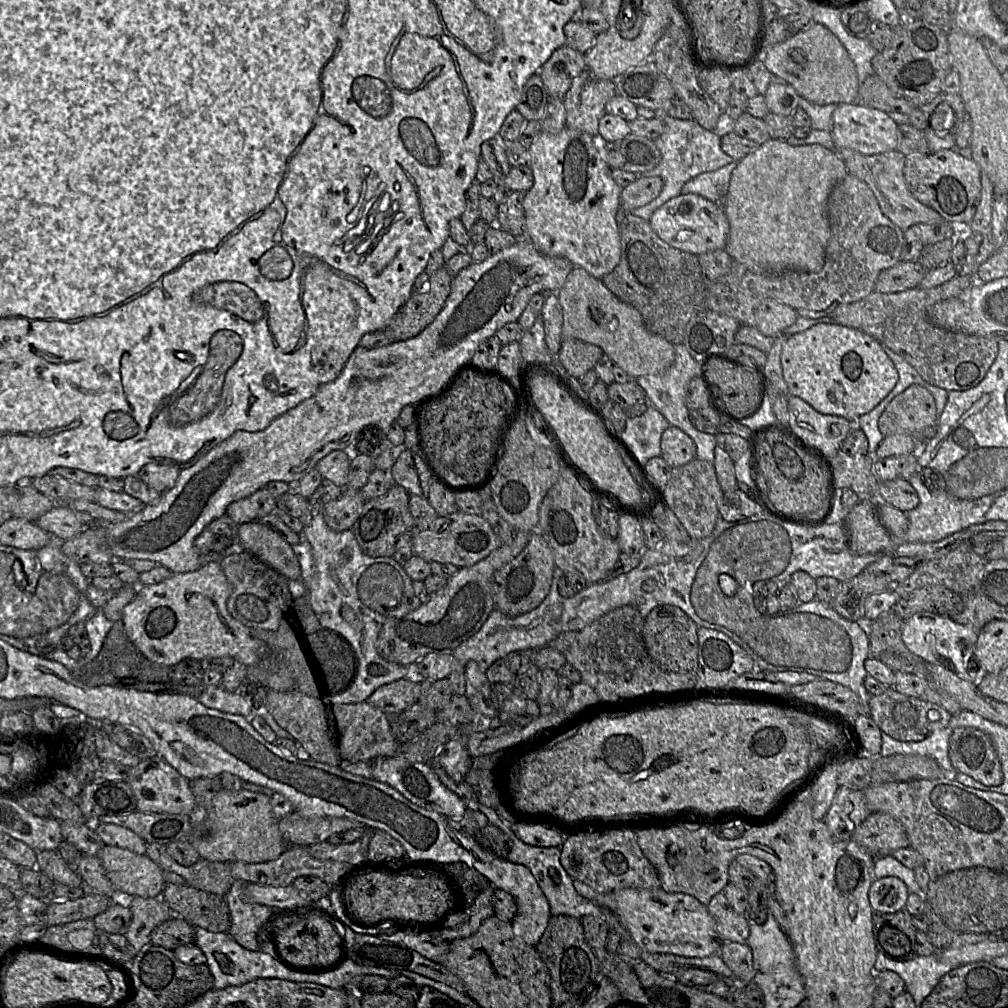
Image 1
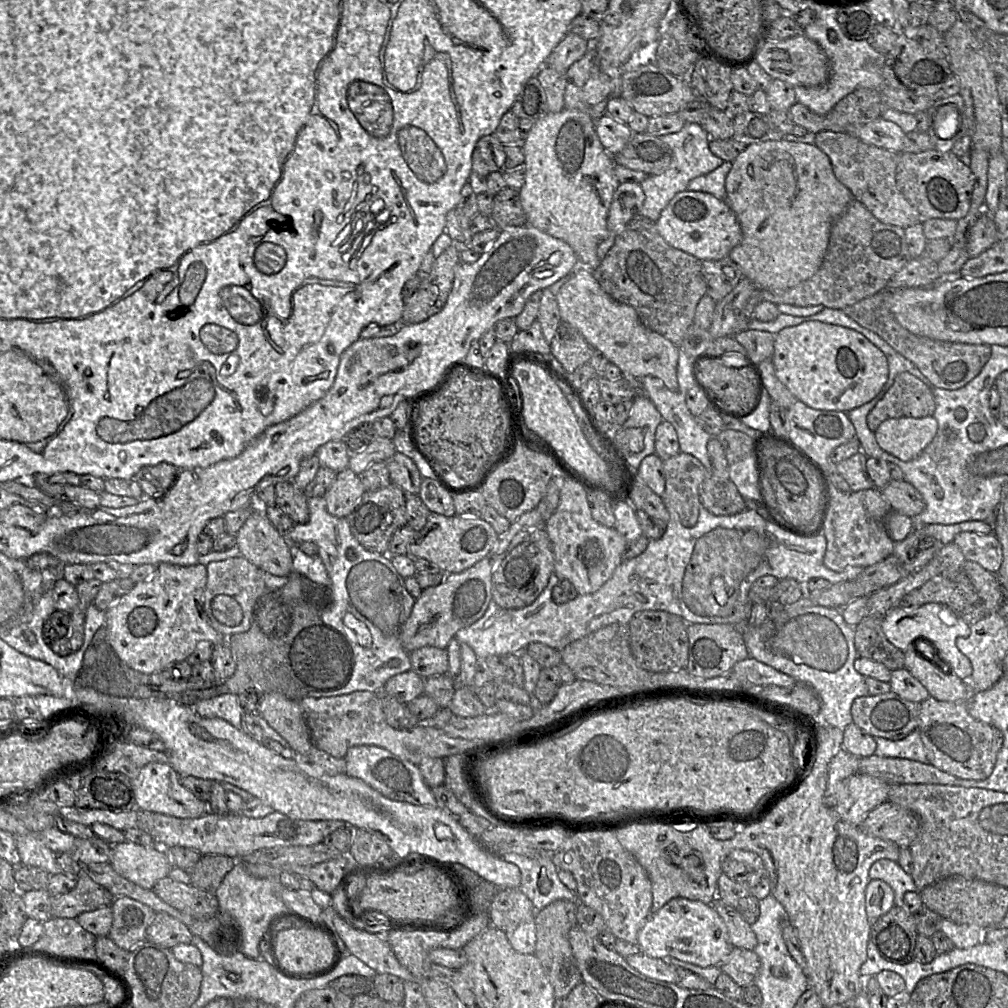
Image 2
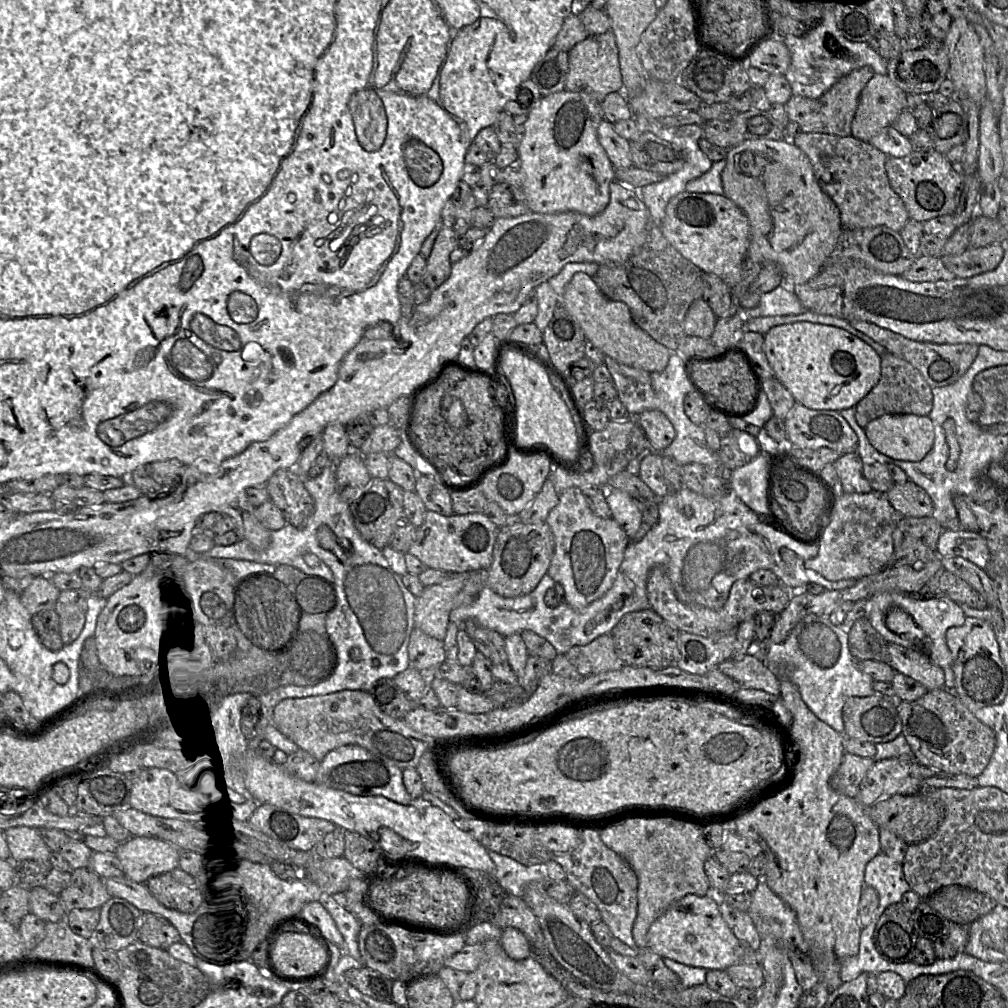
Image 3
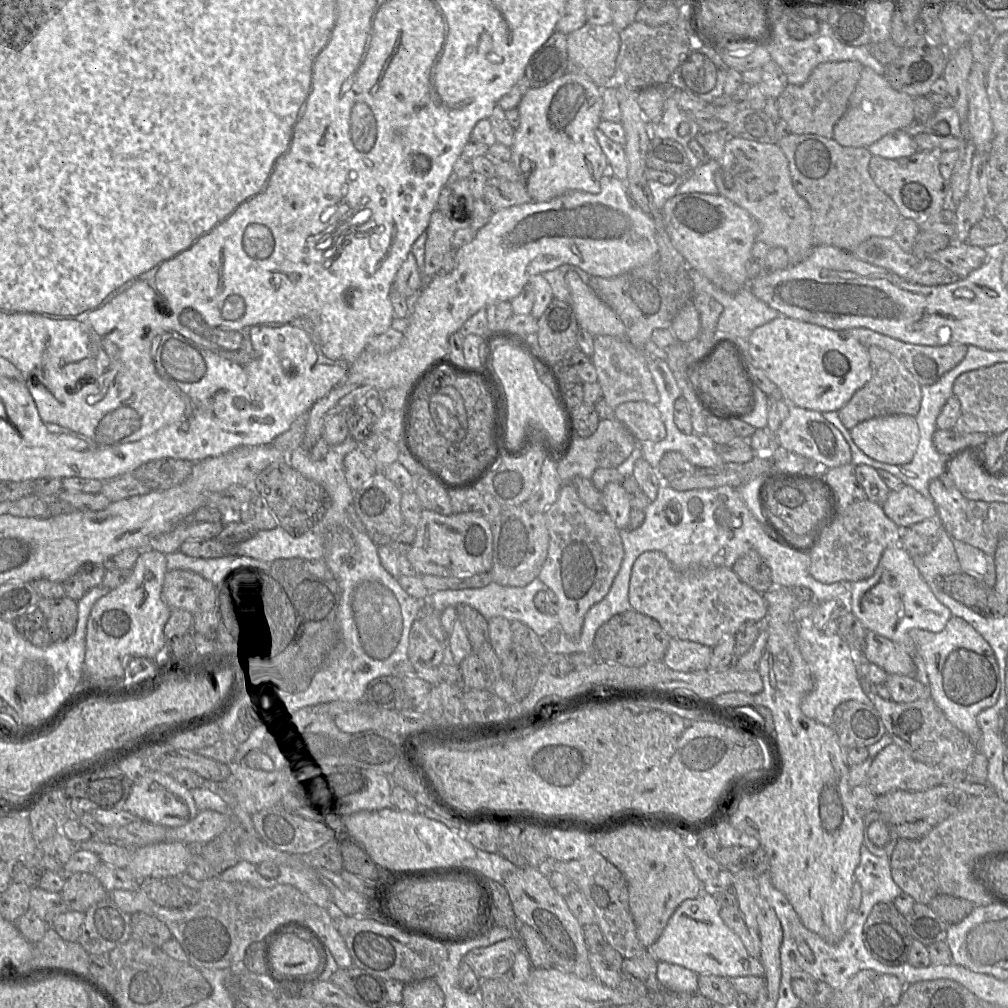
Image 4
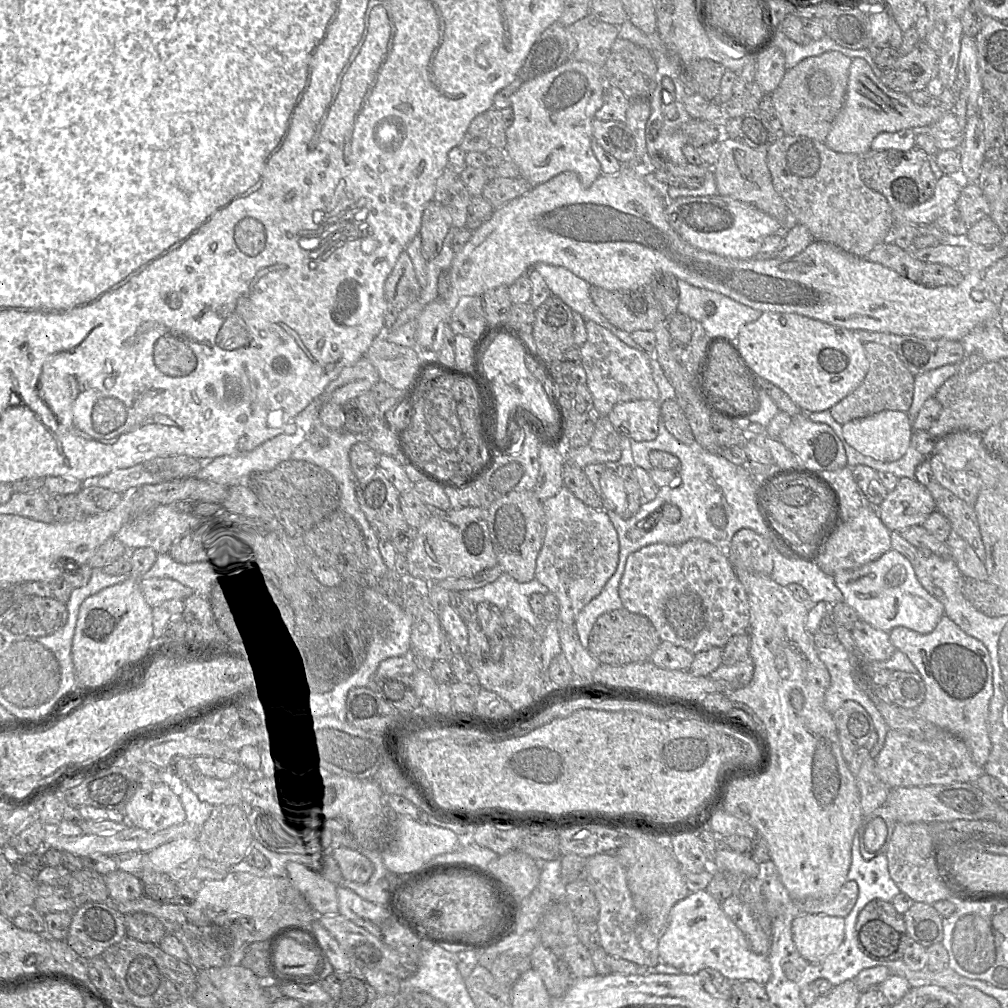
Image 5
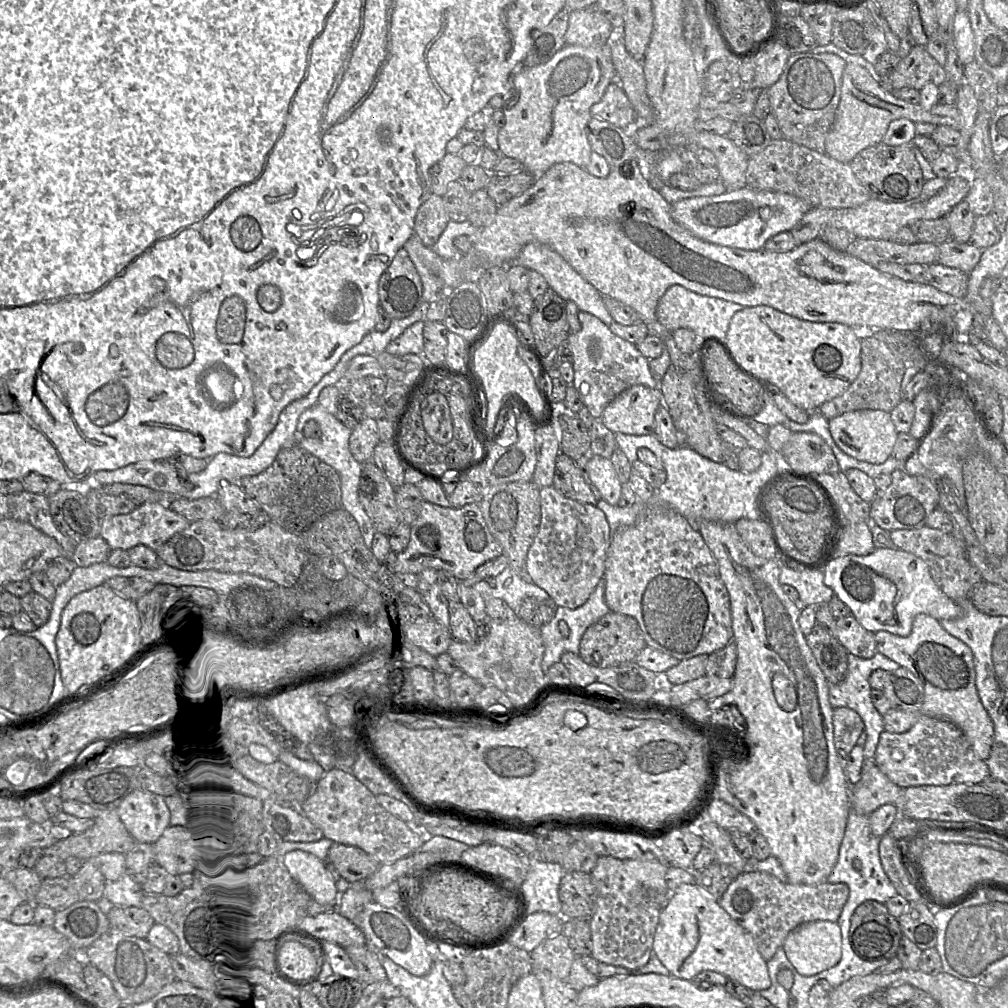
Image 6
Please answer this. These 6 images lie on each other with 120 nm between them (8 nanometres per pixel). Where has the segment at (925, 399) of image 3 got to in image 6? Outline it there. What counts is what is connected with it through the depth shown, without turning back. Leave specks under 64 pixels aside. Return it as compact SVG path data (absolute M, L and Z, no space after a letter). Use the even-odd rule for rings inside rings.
M864 336L861 341L861 368L855 380L841 395L820 405L819 411L826 419L845 412L873 409L890 412L902 401L902 380L906 364L890 348L873 336Z

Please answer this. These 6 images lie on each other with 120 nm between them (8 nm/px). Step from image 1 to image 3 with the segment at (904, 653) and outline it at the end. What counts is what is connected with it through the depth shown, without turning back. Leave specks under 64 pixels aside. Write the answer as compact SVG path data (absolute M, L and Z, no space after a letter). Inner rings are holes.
M867 618L856 620L847 632L849 651L856 661L873 660L888 664L888 642Z

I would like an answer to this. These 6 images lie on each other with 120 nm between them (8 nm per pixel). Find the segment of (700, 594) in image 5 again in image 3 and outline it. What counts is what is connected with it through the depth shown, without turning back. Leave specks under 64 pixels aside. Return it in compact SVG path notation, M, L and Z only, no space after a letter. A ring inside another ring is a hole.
M656 565L650 570L646 589L649 608L654 610L679 632L700 636L710 636L714 633L736 629L741 622L748 618L753 618L761 611L770 611L778 614L787 606L792 596L791 591L782 586L779 581L777 585L762 586L749 579L740 579L733 583L726 603L718 610L698 604L686 604L677 598L666 568L663 565Z

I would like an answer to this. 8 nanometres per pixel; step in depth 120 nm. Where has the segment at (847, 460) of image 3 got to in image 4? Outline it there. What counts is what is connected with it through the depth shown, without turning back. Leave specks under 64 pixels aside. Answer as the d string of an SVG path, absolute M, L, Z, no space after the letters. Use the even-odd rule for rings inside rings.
M852 463L829 468L823 476L838 497L839 510L845 510L855 501L867 499L865 491L856 479L855 466Z

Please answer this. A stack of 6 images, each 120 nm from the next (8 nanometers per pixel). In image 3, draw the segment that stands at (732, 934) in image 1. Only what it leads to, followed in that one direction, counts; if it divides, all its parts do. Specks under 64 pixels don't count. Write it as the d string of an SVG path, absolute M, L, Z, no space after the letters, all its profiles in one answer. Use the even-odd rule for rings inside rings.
M720 899L719 912L736 938L756 953L760 946L760 938L750 915L731 907Z

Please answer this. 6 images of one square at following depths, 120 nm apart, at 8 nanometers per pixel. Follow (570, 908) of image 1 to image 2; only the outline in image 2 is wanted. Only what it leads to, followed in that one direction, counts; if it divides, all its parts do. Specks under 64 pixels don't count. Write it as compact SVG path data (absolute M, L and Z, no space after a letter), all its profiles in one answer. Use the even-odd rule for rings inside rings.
M515 853L502 858L516 865L521 872L518 889L532 902L538 912L556 900L569 900L581 904L576 892L569 890L558 878L558 869L552 862L553 853L541 853L537 858L528 858Z

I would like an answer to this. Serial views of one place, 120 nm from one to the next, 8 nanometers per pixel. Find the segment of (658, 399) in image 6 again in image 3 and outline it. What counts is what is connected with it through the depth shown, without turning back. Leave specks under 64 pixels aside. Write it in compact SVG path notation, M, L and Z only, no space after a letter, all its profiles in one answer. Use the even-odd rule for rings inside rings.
M658 409L645 410L631 415L644 431L650 448L662 452L675 438L675 429L667 416Z

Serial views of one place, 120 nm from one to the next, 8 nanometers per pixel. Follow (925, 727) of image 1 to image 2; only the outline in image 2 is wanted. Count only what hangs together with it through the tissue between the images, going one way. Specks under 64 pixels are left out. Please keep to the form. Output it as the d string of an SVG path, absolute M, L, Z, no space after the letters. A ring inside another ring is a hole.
M890 691L856 698L851 706L852 722L874 738L904 739L916 730L920 703L906 700Z

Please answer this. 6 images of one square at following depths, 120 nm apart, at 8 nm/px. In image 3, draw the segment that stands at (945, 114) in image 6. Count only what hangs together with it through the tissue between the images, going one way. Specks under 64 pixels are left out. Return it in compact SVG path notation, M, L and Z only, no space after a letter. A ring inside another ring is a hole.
M874 74L860 94L851 136L869 142L883 128L892 125L905 109L908 109L907 93L887 74Z

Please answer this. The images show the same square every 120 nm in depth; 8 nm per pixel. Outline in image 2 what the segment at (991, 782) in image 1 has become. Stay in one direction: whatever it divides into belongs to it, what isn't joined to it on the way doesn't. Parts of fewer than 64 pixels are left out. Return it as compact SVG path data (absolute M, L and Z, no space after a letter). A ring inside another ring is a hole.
M932 696L920 703L916 730L919 731L928 763L965 780L988 778L1003 744L1002 732L973 718L965 702L940 701Z

